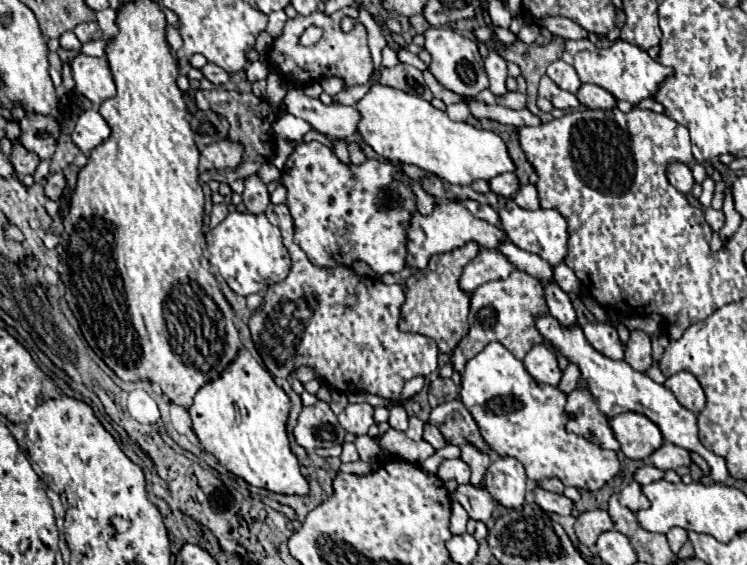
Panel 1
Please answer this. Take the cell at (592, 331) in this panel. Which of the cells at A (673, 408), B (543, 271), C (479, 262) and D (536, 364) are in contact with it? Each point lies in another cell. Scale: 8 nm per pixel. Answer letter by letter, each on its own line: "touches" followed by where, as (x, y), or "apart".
A: touches (598, 350)
B: apart
C: apart
D: apart

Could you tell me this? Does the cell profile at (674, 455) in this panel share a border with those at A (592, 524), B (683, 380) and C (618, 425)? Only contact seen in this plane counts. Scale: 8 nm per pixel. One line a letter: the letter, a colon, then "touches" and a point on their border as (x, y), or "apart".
A: apart
B: apart
C: touches (655, 449)

